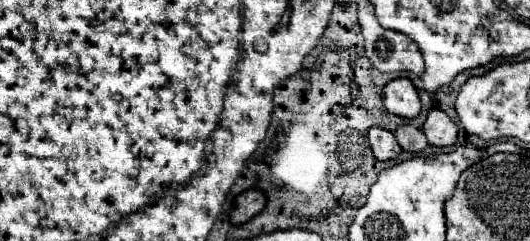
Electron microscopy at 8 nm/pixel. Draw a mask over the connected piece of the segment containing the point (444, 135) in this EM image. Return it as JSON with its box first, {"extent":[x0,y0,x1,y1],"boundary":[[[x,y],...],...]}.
{"extent":[422,110,458,146],"boundary":[[[430,110],[422,130],[432,146],[452,146],[458,134],[458,126],[442,110]]]}

